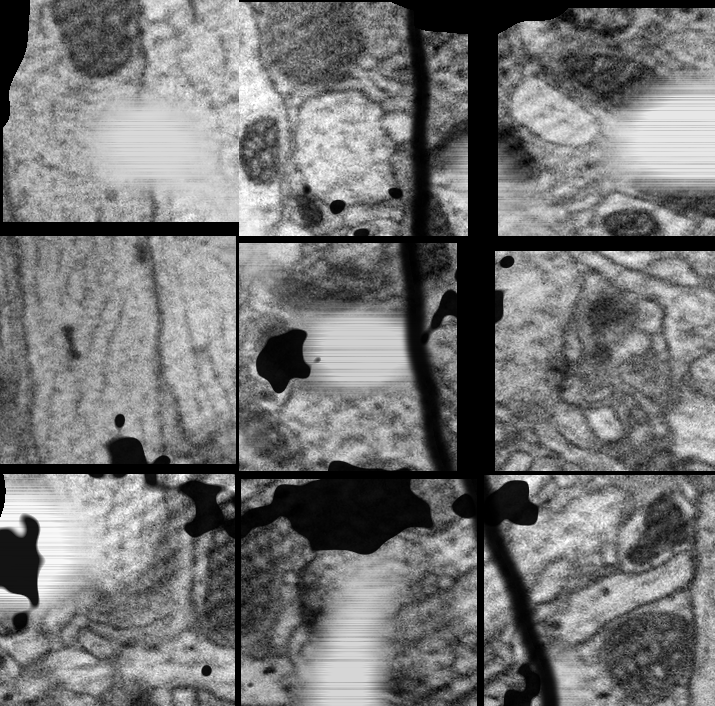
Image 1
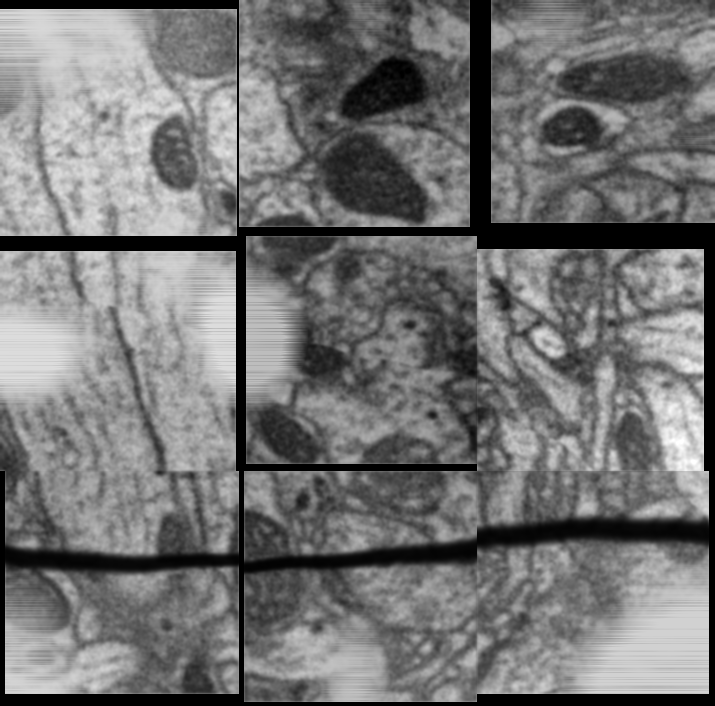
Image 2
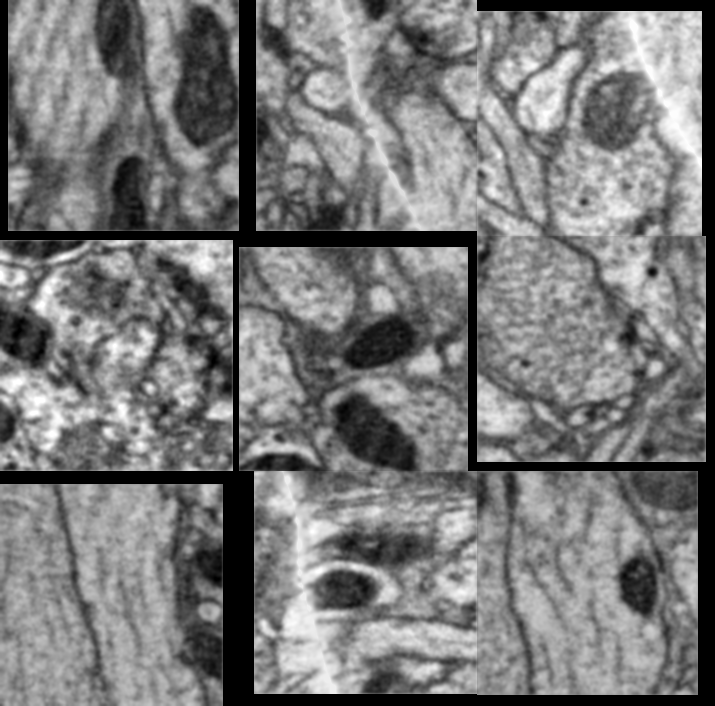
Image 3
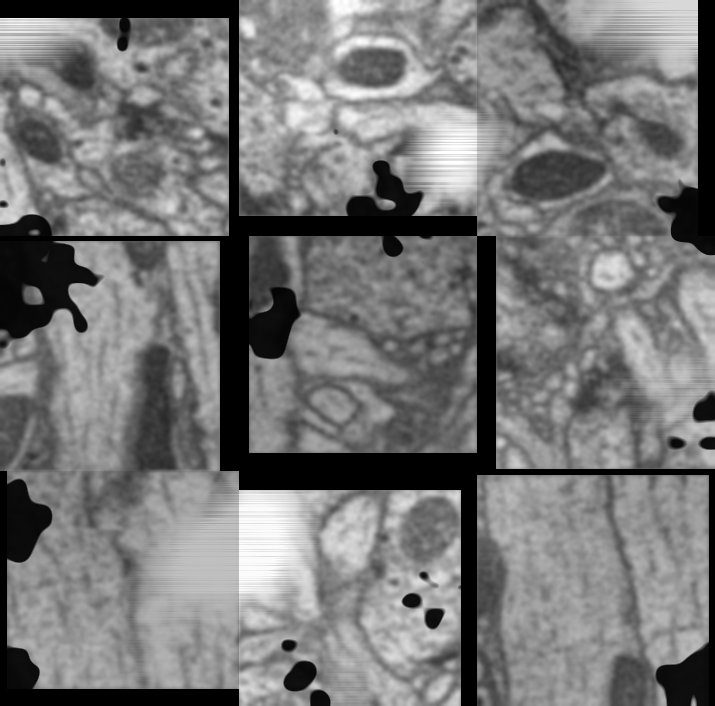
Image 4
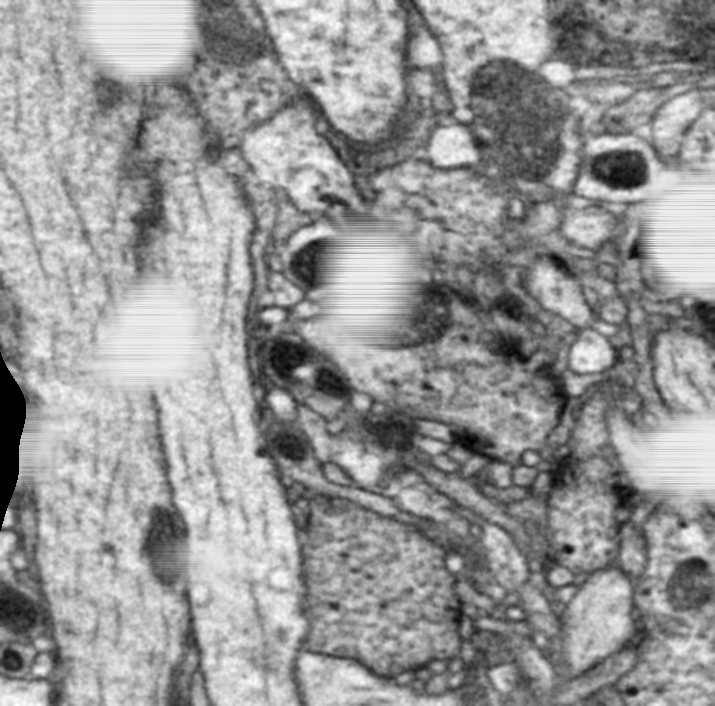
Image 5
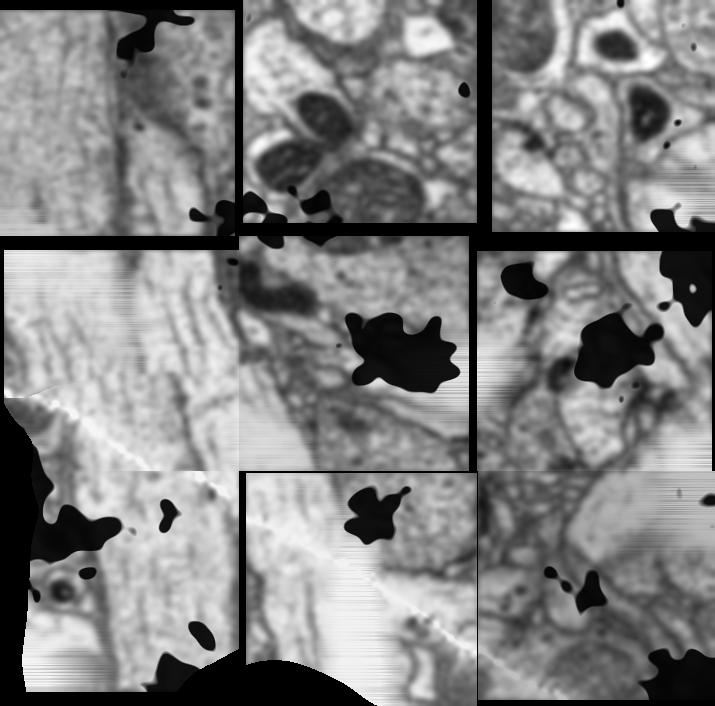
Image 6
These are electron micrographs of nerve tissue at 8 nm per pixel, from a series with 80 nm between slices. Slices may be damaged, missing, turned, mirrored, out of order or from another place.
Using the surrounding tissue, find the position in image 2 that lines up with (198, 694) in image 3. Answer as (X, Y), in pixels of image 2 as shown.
(273, 485)

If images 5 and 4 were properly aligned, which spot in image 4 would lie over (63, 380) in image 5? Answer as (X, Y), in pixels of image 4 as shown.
(530, 535)

